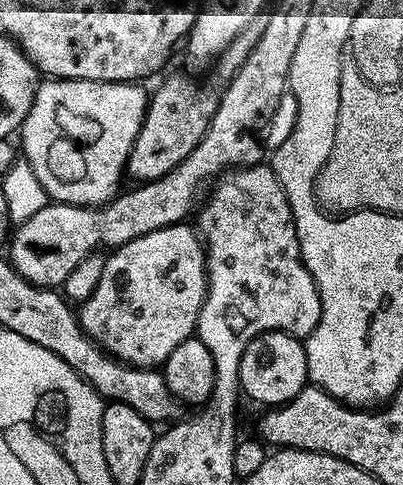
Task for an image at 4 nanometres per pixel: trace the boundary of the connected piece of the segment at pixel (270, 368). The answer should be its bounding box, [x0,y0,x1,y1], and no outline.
[239,330,308,408]

